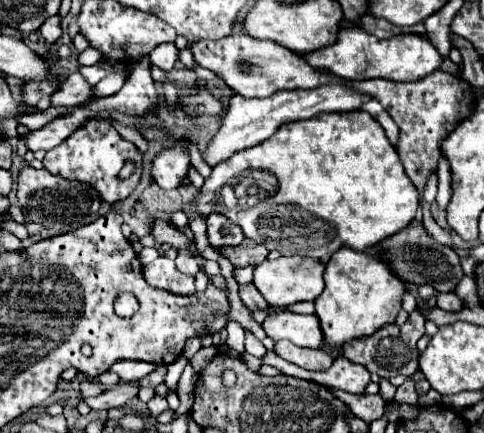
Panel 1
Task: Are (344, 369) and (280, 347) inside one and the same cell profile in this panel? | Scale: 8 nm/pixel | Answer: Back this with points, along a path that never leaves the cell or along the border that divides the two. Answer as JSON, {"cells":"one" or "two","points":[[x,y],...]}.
{"cells":"two","points":[[272,350],[283,360],[287,360],[287,362],[299,368],[310,371],[328,370],[333,365],[334,356]]}

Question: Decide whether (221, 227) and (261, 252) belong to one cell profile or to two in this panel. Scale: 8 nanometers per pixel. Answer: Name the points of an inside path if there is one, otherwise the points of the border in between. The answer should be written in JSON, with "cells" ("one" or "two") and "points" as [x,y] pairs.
{"cells":"two","points":[[217,249],[222,248],[223,246],[239,245],[245,238]]}

